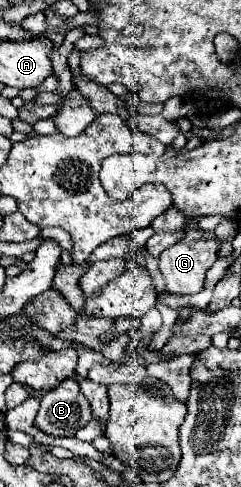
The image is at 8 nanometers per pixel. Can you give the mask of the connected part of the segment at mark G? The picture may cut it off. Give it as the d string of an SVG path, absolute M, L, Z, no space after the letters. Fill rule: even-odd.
M185 227L183 233L185 233L185 237L179 239L177 243L173 243L171 247L167 247L159 257L159 269L163 273L167 291L173 295L191 295L191 293L201 291L205 273L217 261L217 249L219 249L219 241L209 237L201 229Z

